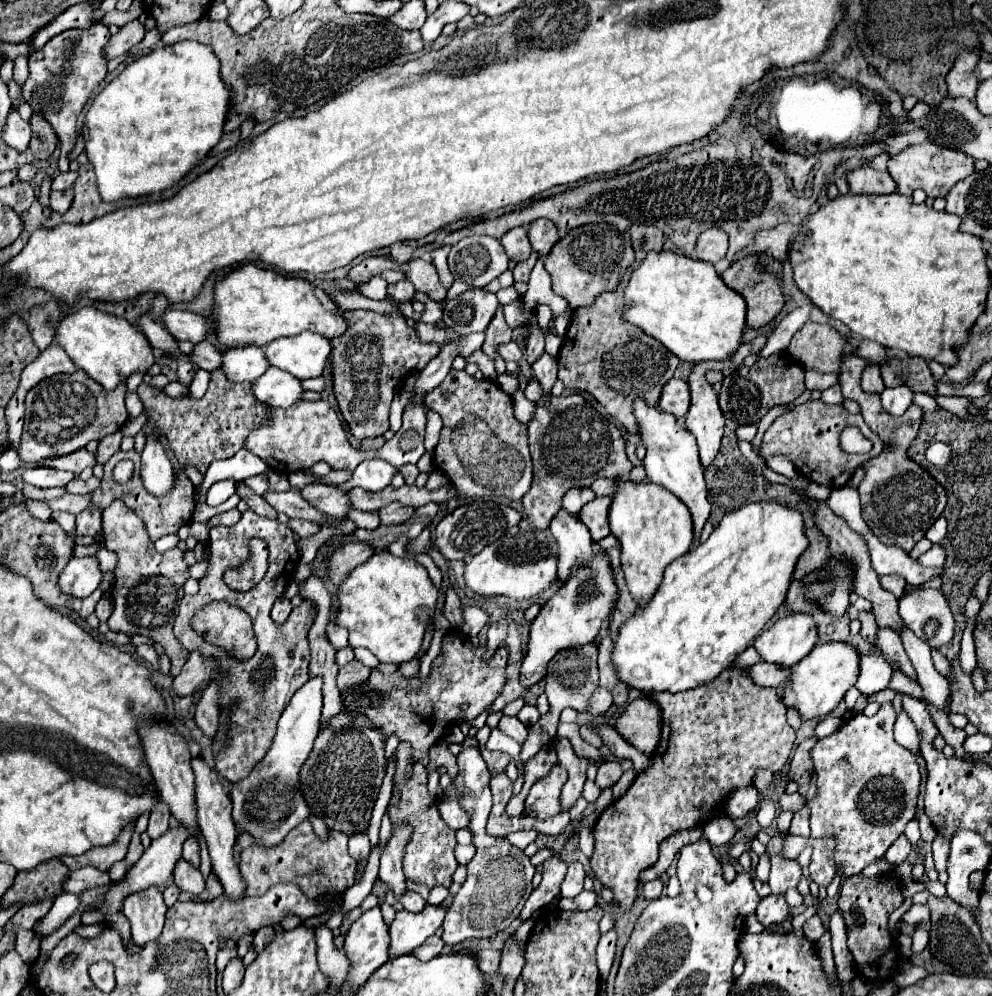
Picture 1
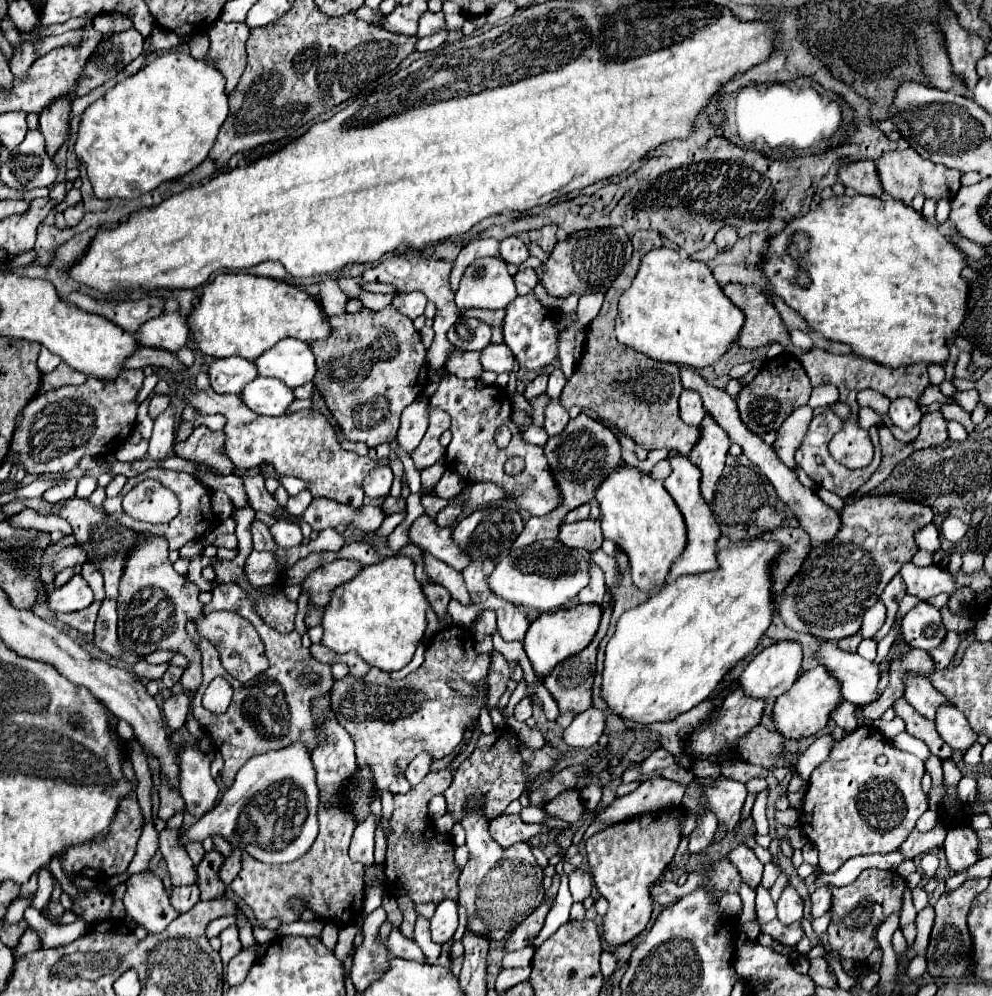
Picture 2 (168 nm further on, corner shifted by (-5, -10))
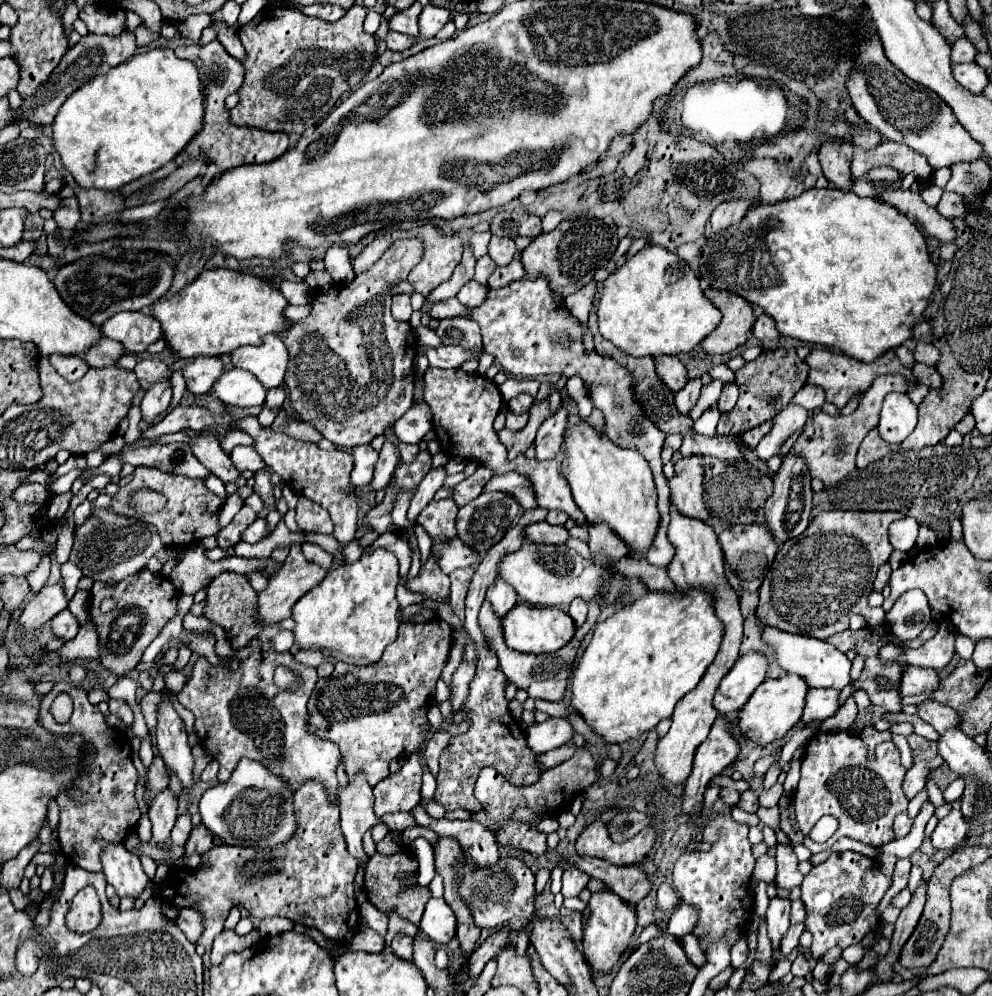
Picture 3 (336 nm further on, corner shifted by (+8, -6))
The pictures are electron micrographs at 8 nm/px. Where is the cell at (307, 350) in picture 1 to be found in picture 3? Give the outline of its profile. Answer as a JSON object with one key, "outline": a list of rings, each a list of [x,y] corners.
{"outline":[[[278,334],[264,336],[260,346],[236,348],[230,356],[234,366],[252,372],[266,388],[274,388],[284,382],[288,370],[288,348]]]}

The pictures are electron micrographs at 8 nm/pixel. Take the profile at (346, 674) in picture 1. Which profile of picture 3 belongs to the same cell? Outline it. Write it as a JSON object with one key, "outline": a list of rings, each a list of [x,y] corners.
{"outline":[[[300,650],[296,656],[294,656],[298,662],[304,662],[304,664],[308,664],[308,666],[320,666],[320,664],[324,664],[324,662],[336,662],[336,658],[332,658],[332,656],[320,656],[320,652],[312,652],[312,650]]]}

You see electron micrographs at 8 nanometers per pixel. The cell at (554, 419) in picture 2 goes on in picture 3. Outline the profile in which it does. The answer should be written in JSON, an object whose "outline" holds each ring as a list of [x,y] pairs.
{"outline":[[[558,410],[554,416],[550,416],[548,420],[542,422],[542,426],[538,428],[536,434],[536,458],[538,460],[548,460],[548,458],[556,458],[560,452],[560,444],[564,440],[564,432],[566,432],[566,410]]]}

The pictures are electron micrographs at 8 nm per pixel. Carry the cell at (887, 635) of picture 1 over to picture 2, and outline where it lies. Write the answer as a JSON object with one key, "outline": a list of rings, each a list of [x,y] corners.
{"outline":[[[907,674],[905,678],[905,700],[925,718],[929,720],[935,720],[935,714],[937,714],[937,706],[943,706],[943,704],[949,704],[947,698],[937,692],[929,678],[923,678],[919,674]]]}

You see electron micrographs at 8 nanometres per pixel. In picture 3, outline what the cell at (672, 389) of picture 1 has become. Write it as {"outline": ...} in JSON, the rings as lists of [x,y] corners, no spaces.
{"outline":[[[700,378],[696,380],[690,380],[682,390],[678,390],[674,394],[674,404],[678,408],[678,412],[682,416],[688,416],[688,412],[694,408],[694,404],[698,402],[698,396],[700,396],[700,388],[702,388],[702,382]]]}

